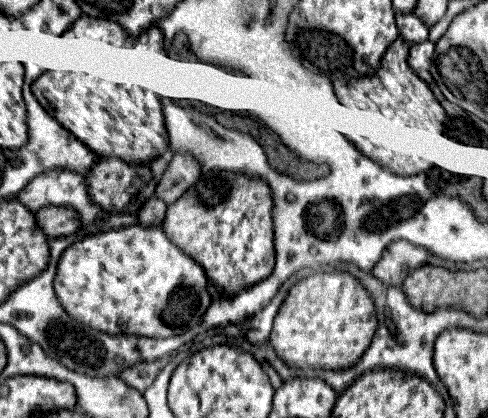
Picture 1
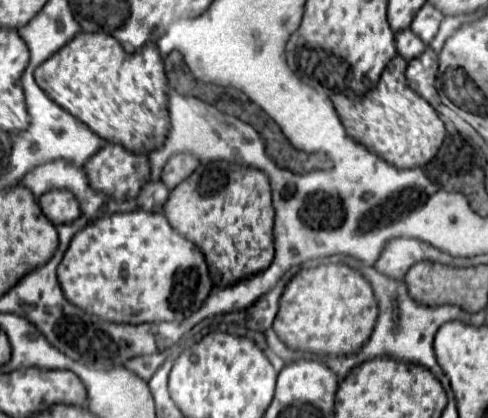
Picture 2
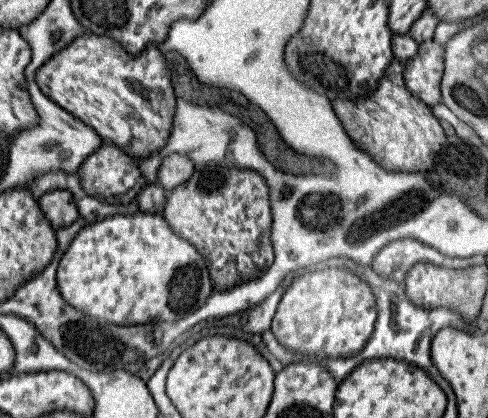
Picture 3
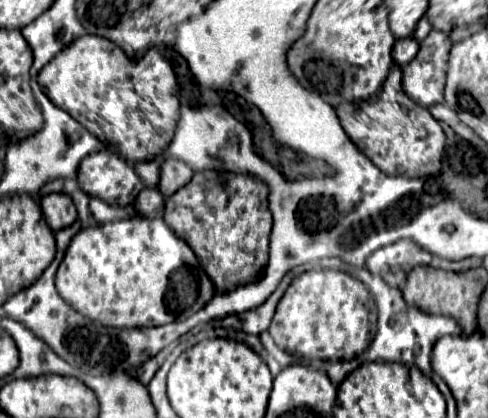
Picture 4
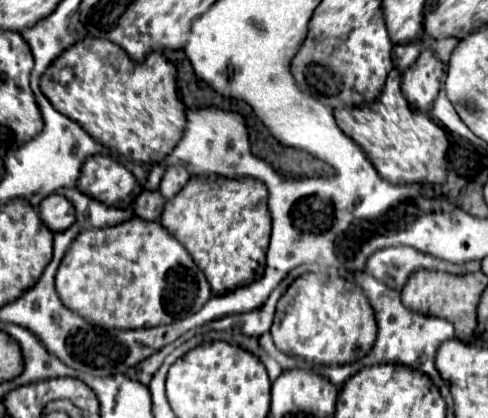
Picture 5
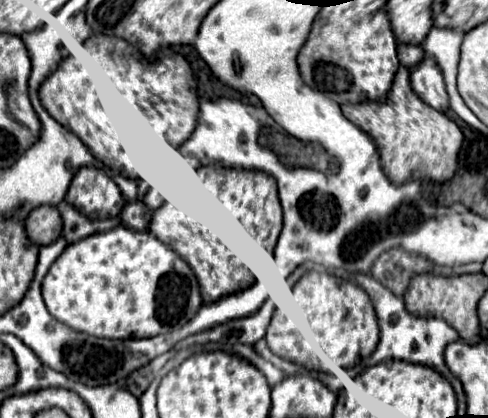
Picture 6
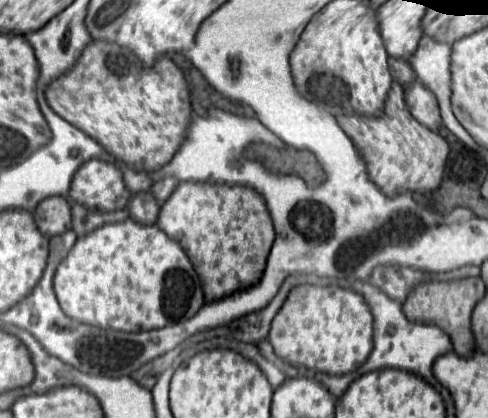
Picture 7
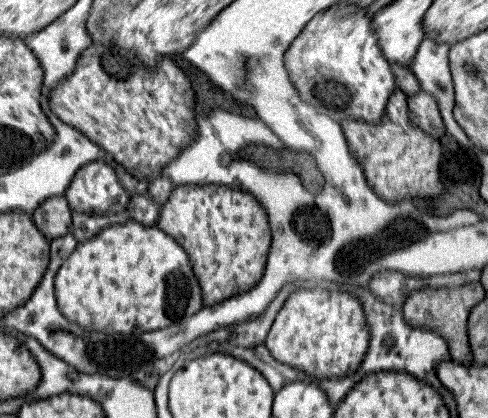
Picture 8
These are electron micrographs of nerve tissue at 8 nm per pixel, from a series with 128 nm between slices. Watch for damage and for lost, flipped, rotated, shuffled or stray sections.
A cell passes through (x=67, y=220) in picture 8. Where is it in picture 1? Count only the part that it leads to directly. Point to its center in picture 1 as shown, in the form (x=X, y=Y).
(x=56, y=222)

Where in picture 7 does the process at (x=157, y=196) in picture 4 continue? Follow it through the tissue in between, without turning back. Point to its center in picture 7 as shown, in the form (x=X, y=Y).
(x=143, y=208)

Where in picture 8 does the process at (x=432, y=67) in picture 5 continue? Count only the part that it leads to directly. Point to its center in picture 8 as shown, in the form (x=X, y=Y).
(x=424, y=110)

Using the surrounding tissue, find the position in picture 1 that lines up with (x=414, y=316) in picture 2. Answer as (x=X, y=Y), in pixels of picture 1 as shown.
(x=411, y=328)

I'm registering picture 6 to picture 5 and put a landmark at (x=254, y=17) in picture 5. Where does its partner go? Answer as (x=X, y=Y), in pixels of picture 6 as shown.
(x=259, y=12)

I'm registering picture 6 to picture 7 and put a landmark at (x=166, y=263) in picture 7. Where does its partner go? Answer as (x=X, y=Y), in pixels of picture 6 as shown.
(x=161, y=268)

